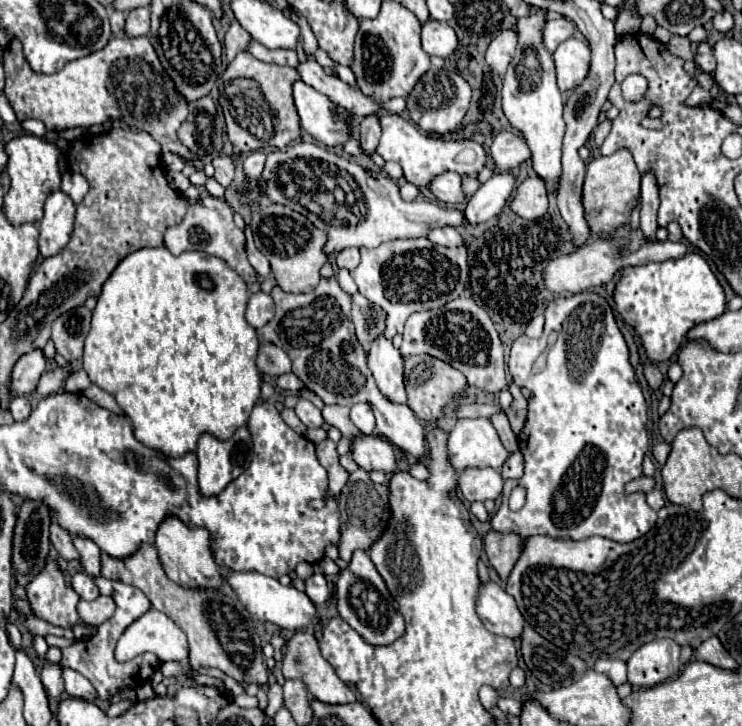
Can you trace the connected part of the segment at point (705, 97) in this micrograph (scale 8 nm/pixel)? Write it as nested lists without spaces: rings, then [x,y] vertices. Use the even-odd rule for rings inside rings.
[[[696,86],[691,95],[685,99],[685,105],[689,105],[689,107],[695,107],[695,105],[699,105],[701,101],[707,101],[707,103],[711,103],[711,97],[709,97],[709,90],[705,90],[700,86]]]

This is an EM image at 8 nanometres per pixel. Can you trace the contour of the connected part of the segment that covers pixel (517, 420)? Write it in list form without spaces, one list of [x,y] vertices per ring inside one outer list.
[[[513,383],[511,387],[509,387],[509,391],[511,391],[511,395],[513,395],[513,403],[511,403],[511,407],[509,407],[509,421],[511,421],[511,429],[513,429],[513,433],[515,435],[519,435],[521,433],[521,429],[523,429],[523,425],[525,425],[525,419],[527,419],[527,399],[523,397],[523,393],[521,393],[521,389]]]

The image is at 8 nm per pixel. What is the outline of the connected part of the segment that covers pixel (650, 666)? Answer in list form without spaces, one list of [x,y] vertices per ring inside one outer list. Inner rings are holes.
[[[655,639],[641,645],[627,661],[627,677],[633,687],[653,687],[675,677],[681,669],[681,647],[669,639]]]

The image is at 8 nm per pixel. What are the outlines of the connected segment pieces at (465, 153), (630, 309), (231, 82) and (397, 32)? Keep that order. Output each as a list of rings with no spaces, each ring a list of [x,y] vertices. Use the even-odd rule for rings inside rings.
[[[395,113],[382,115],[380,123],[382,134],[377,153],[385,161],[397,161],[405,171],[405,179],[417,187],[425,187],[435,175],[445,171],[477,177],[477,173],[487,165],[485,149],[473,139],[455,141],[455,139],[429,137],[429,135],[423,135],[413,123],[405,121],[401,115],[395,115]]]
[[[697,253],[681,259],[625,267],[613,291],[619,315],[641,337],[645,355],[653,363],[669,361],[687,341],[687,333],[697,325],[695,319],[715,319],[725,311],[725,293],[707,261]]]
[[[241,51],[219,77],[219,105],[225,115],[229,141],[241,151],[257,151],[267,147],[283,149],[299,137],[299,115],[291,97],[291,83],[299,73],[287,65],[269,65],[255,59],[249,51]]]
[[[383,1],[381,13],[375,19],[363,19],[357,39],[355,39],[355,63],[353,63],[353,73],[357,77],[359,89],[363,91],[365,97],[373,99],[375,103],[387,103],[393,97],[407,97],[413,89],[413,85],[421,79],[421,75],[431,67],[429,55],[421,49],[419,41],[421,33],[421,23],[419,19],[401,3],[397,1]]]

